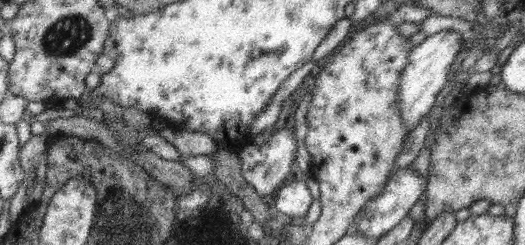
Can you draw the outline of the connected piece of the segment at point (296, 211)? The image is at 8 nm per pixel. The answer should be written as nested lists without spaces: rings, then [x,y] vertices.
[[[304,181],[286,183],[278,189],[274,211],[278,210],[298,219],[307,215],[313,199],[311,190]]]

